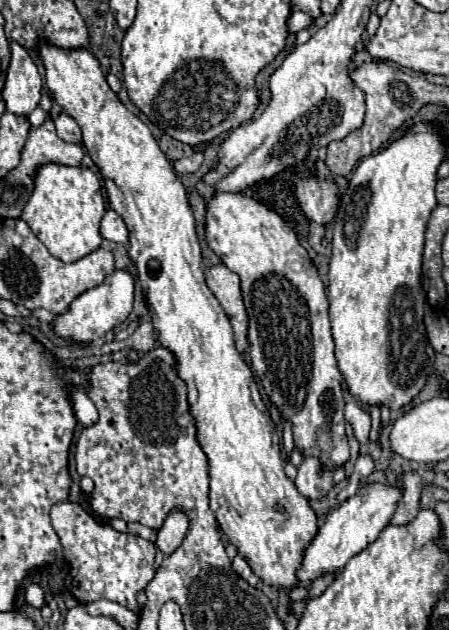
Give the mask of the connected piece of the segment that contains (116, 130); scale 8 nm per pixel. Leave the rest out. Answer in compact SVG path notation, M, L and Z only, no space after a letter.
M41 45L39 55L45 65L49 91L63 107L63 111L79 123L83 131L83 145L103 175L109 207L125 221L129 229L131 247L127 255L137 269L147 307L153 313L151 317L157 333L157 343L173 353L175 371L187 385L187 401L189 411L195 419L197 441L209 463L211 511L221 531L247 559L257 577L273 587L291 589L297 583L295 571L303 561L303 551L317 533L317 517L307 497L297 491L295 483L283 471L285 461L281 457L281 439L277 427L271 421L269 409L257 389L249 365L235 349L231 323L223 313L223 307L205 285L203 257L195 233L193 211L187 203L187 191L175 175L169 159L163 155L157 141L153 139L149 127L137 115L127 111L117 95L109 89L99 61L87 49L63 51L57 47Z

